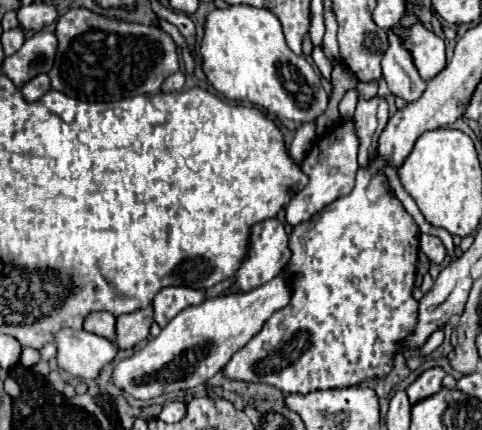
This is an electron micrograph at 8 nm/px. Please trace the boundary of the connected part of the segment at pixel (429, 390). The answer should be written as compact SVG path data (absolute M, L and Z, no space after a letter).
M432 367L428 371L424 371L408 389L406 389L406 395L408 395L408 401L412 405L416 405L418 401L438 393L442 389L442 377L444 377L444 371L440 367Z

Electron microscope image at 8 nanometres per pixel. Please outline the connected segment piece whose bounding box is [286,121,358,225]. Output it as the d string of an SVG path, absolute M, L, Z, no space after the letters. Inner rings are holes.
M352 121L340 123L338 127L334 127L332 131L324 133L318 139L318 143L312 147L312 151L300 165L302 173L308 177L308 185L290 197L290 201L286 205L286 223L290 223L290 225L302 223L304 219L310 219L316 211L320 211L328 203L332 203L338 197L344 197L344 195L348 195L348 191L352 191L352 183L354 183L356 171L358 171L356 151L358 151L358 143L356 143L356 131L352 131ZM332 167L338 169L336 175L330 175Z

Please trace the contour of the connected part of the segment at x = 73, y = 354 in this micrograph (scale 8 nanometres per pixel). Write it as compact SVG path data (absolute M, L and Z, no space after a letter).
M60 329L54 343L58 369L82 379L94 379L100 369L112 363L118 355L118 349L112 341L92 335L84 329Z

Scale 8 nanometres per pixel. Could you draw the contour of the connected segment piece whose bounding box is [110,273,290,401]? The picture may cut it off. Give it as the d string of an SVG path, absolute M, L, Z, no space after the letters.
M280 273L270 283L264 283L248 293L218 295L200 305L186 307L160 331L158 337L148 339L130 357L120 359L112 369L110 381L124 393L142 401L202 385L214 377L224 363L228 363L232 351L244 347L244 343L260 331L274 311L286 307L288 299L288 283Z

